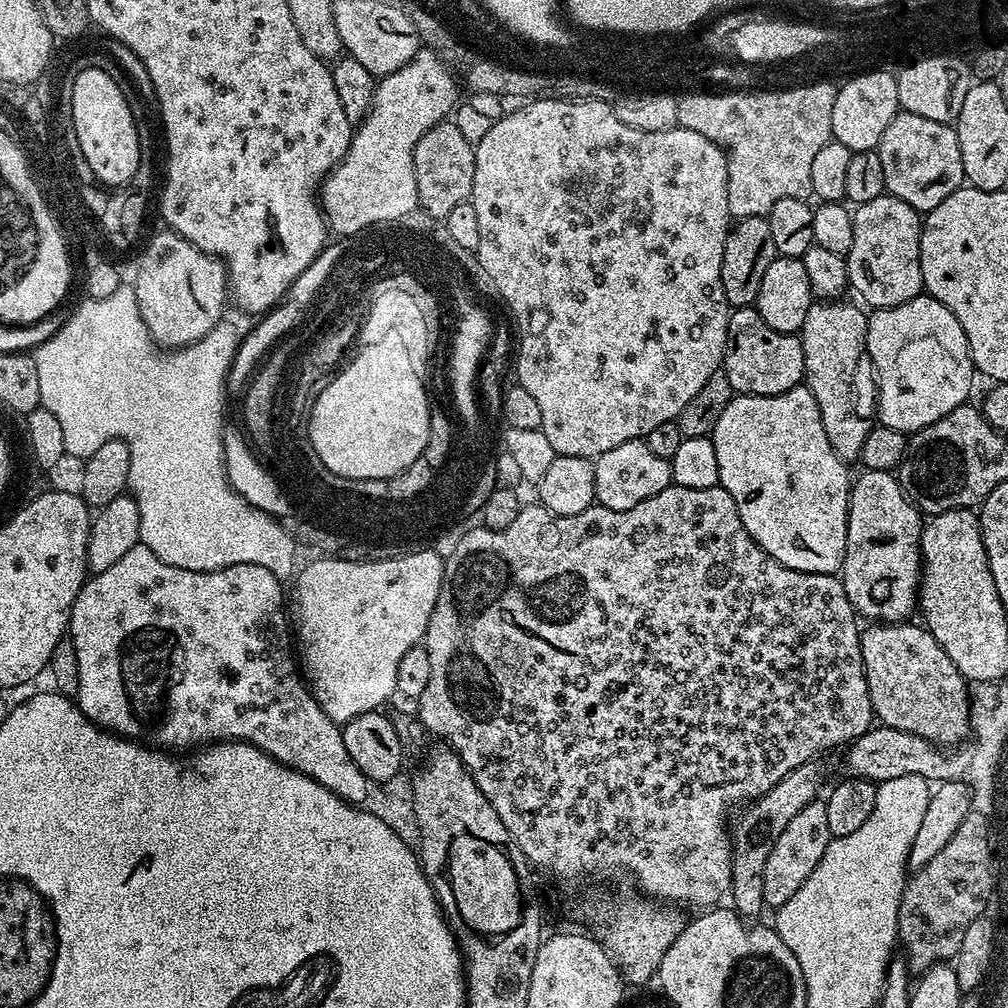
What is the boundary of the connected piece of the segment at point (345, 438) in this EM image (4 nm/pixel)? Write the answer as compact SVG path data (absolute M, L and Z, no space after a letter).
M376 344L368 352L357 351L352 361L325 386L320 397L315 397L308 434L314 450L322 462L336 475L346 479L385 479L397 476L403 468L425 455L424 447L430 442L429 411L430 392L420 392L423 384L416 384L412 364L400 344Z

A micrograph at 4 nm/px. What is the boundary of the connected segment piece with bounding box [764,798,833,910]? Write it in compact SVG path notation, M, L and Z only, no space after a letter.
M812 800L790 822L786 822L786 830L778 834L774 846L770 850L770 858L766 858L764 871L764 902L769 909L775 910L784 903L814 874L814 866L822 862L822 854L826 854L826 846L833 840L830 826L826 819L826 806L824 800Z

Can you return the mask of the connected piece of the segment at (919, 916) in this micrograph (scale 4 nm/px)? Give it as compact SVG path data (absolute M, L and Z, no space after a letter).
M969 812L962 826L954 830L954 838L950 838L950 842L946 842L942 851L930 858L926 866L915 869L905 883L898 910L896 934L899 947L904 947L902 956L909 973L923 974L935 964L942 964L956 957L962 946L962 938L966 934L966 926L970 926L970 922L974 922L979 916L985 915L984 896L988 896L988 844L984 844L984 820Z

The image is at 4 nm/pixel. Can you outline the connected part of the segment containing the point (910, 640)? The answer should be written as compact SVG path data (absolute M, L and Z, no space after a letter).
M872 622L867 625L860 633L860 649L862 650L862 662L864 663L864 673L866 674L866 686L870 690L870 702L872 703L872 711L875 719L879 721L883 727L893 728L894 730L906 730L910 734L918 734L922 738L926 738L931 744L937 746L956 746L964 735L967 737L970 732L970 716L968 720L968 688L964 676L958 670L958 666L954 666L954 662L950 662L950 658L946 658L946 650L942 650L942 646L938 646L938 642L929 634L928 629L919 623L901 622L899 624L882 624Z

